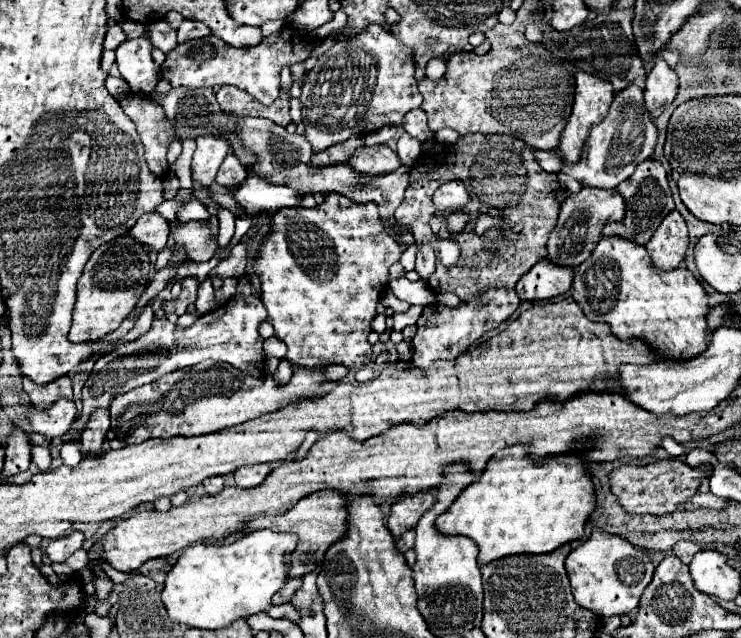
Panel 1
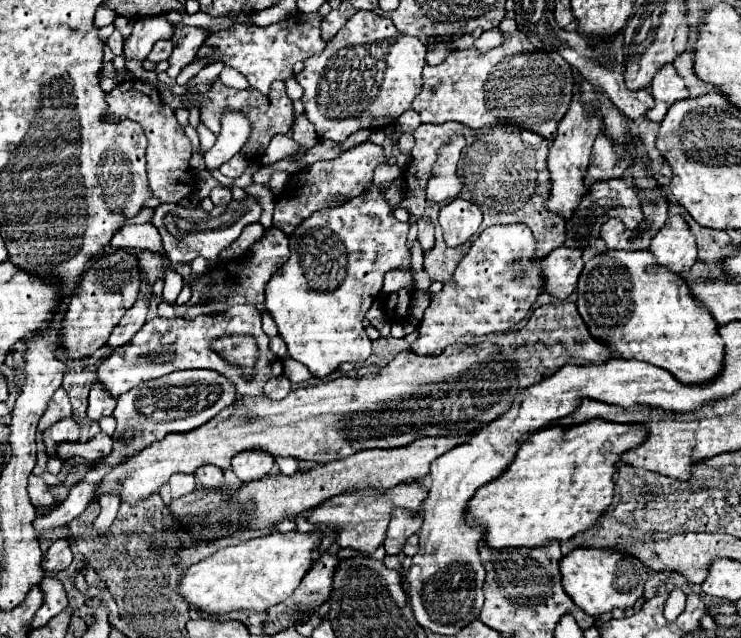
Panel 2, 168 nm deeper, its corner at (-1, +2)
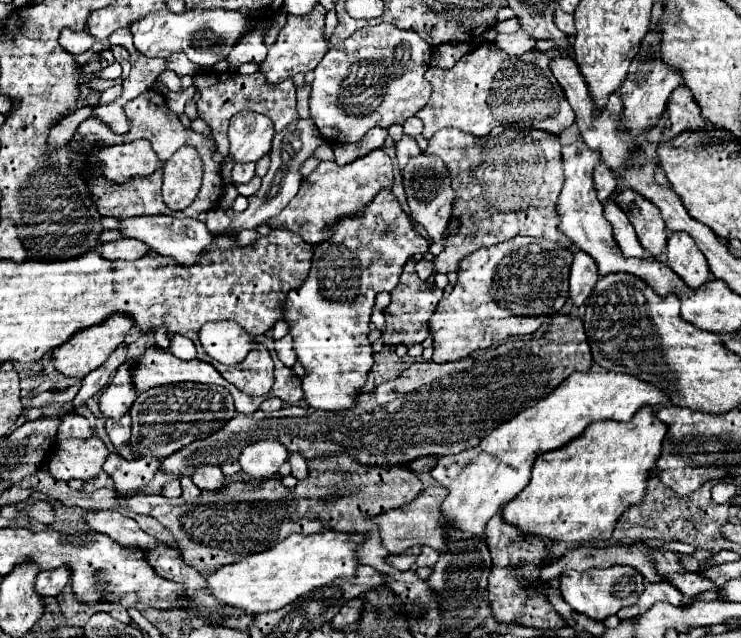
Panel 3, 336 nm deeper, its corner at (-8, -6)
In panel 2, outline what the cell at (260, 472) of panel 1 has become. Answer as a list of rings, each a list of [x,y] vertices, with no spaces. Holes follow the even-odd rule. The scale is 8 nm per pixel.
[[[245,451],[245,453],[237,453],[231,461],[231,467],[235,471],[235,475],[241,481],[257,481],[265,475],[271,473],[275,459],[269,453],[261,453],[261,451]]]

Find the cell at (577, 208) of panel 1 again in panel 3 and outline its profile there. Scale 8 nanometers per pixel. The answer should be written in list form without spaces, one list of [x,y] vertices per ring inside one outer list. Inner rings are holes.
[[[636,193],[636,197],[630,201],[624,201],[620,197],[618,205],[624,209],[626,217],[634,225],[642,247],[654,257],[662,255],[666,249],[668,231],[666,231],[666,223],[662,219],[660,209],[646,197],[642,197],[640,193]]]

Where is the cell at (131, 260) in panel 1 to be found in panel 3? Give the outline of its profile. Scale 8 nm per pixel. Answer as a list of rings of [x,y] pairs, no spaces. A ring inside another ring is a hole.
[[[114,315],[110,319],[106,319],[102,325],[98,327],[90,327],[90,329],[84,329],[82,333],[76,333],[72,337],[72,341],[56,347],[52,351],[52,363],[54,367],[66,375],[66,377],[76,377],[76,379],[84,379],[90,371],[98,369],[108,357],[110,353],[124,341],[124,335],[128,333],[128,329],[134,325],[132,319],[128,319],[128,315]]]

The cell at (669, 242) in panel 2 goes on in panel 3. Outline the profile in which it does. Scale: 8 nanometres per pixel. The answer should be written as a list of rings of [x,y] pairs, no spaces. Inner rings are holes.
[[[672,233],[666,247],[666,265],[682,277],[682,281],[696,289],[710,279],[710,269],[706,265],[706,257],[696,247],[688,233]]]

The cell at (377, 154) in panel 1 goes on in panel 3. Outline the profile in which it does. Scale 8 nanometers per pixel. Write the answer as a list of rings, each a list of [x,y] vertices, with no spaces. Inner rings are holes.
[[[374,149],[348,165],[322,161],[320,167],[316,167],[308,177],[304,177],[298,197],[292,199],[292,203],[286,205],[278,217],[270,219],[268,225],[294,231],[306,243],[318,245],[318,241],[332,237],[332,225],[336,225],[344,217],[362,215],[366,205],[370,205],[382,189],[392,189],[392,179],[392,161],[382,149]]]

